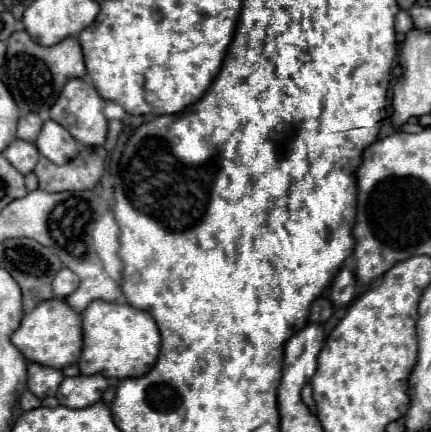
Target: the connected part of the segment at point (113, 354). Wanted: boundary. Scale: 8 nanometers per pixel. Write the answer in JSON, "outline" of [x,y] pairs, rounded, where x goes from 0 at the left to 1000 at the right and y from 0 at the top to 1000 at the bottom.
{"outline":[[[211,699],[193,722],[193,819],[188,829],[202,843],[183,843],[188,866],[234,866],[244,875],[327,875],[364,838],[374,782],[360,741],[299,704],[258,704],[258,699]]]}

